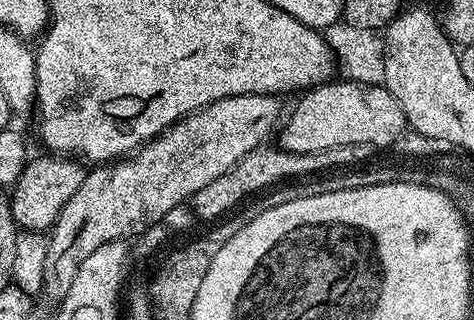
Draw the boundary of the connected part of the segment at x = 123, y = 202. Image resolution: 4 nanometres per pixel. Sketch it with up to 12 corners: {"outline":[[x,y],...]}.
{"outline":[[236,95],[94,166],[48,232],[44,298],[262,146],[275,95]]}

